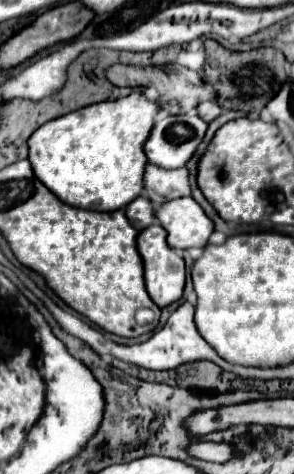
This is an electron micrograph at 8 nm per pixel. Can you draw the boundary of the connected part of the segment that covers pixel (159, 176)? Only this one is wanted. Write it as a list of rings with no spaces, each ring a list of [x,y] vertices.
[[[146,164],[146,168],[144,168],[144,196],[154,206],[164,204],[174,198],[190,196],[186,168],[162,170],[154,164]]]

